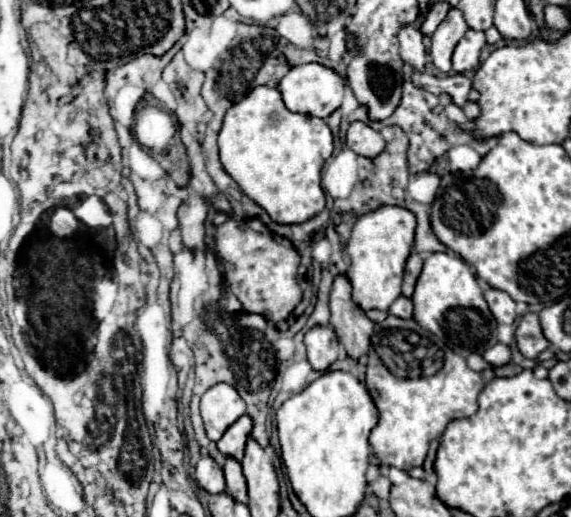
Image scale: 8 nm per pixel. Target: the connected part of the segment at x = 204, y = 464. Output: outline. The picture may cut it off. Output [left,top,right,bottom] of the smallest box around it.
[196,455,224,493]

